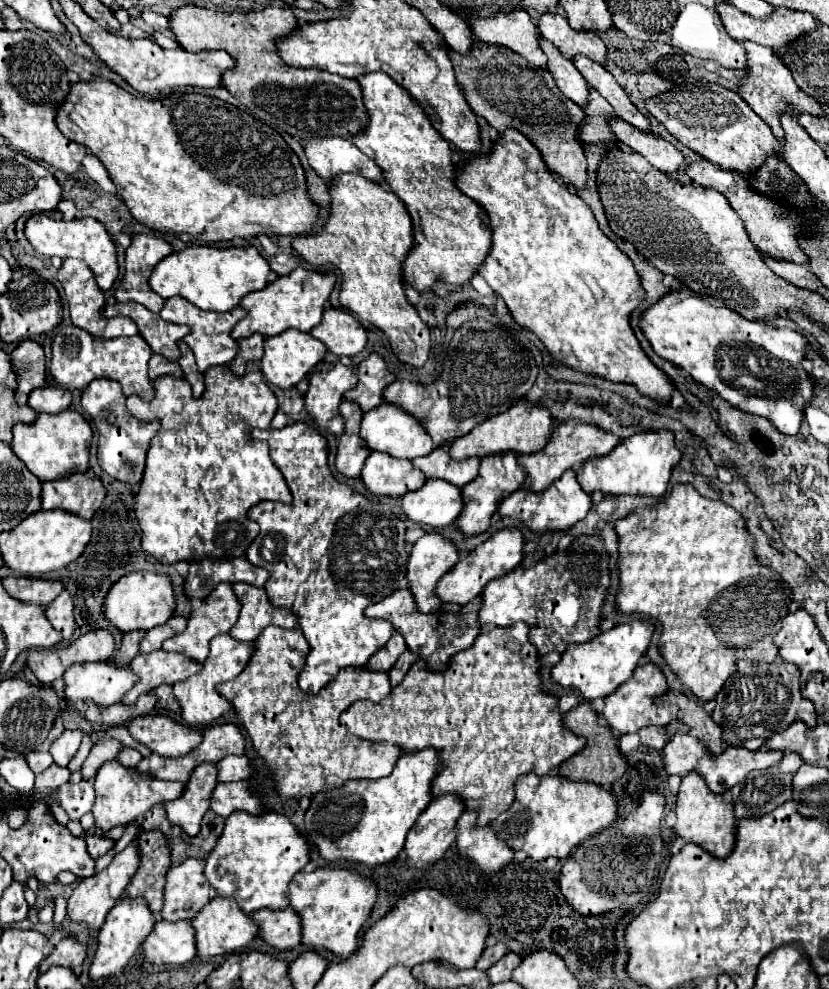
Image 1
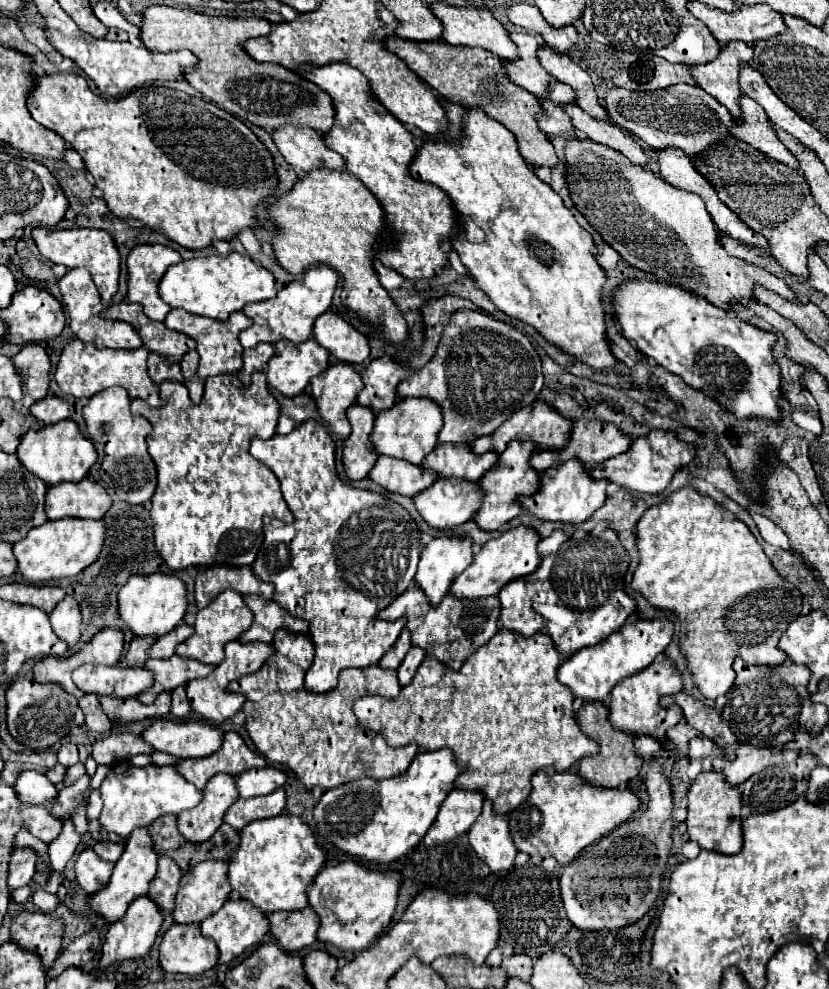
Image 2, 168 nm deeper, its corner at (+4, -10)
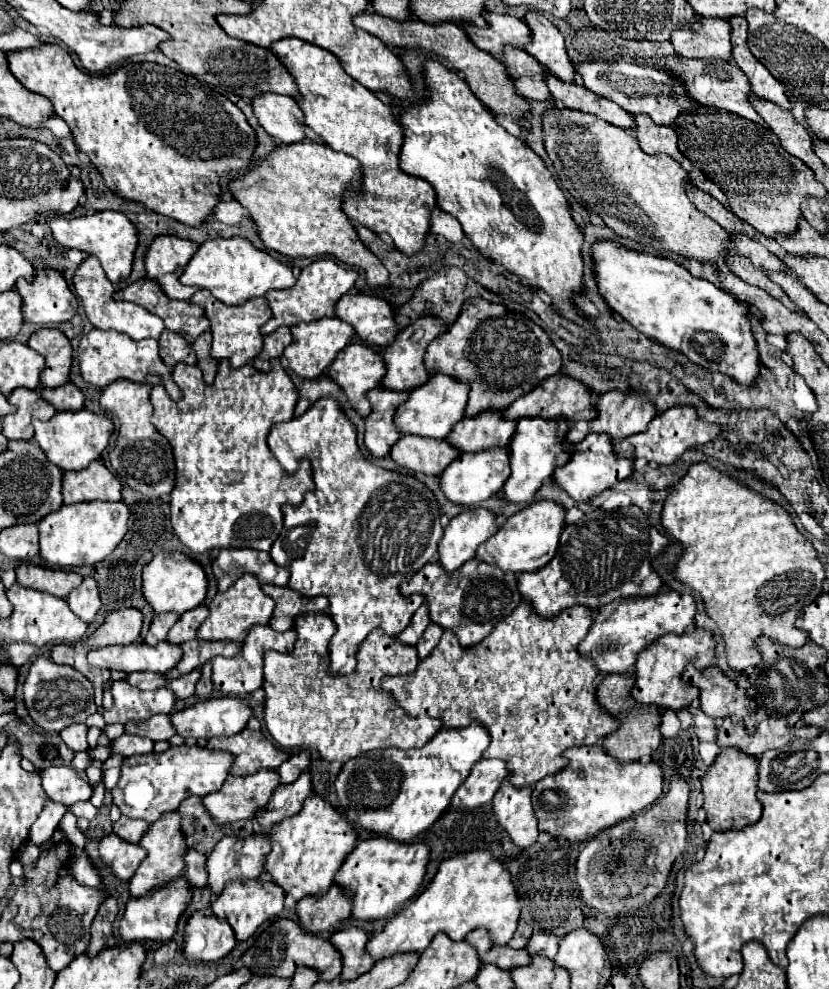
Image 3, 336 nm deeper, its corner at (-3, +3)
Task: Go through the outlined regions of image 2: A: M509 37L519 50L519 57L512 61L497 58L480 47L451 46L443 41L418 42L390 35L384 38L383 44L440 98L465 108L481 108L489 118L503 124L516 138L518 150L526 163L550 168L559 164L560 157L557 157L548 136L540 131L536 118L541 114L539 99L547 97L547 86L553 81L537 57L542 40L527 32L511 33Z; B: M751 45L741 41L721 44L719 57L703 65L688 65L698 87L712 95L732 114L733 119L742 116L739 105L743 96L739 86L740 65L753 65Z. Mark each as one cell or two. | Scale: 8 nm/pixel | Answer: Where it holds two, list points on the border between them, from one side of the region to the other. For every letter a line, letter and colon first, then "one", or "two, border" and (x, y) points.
A: two, border (502, 59), (502, 68), (509, 78), (539, 98)
B: one

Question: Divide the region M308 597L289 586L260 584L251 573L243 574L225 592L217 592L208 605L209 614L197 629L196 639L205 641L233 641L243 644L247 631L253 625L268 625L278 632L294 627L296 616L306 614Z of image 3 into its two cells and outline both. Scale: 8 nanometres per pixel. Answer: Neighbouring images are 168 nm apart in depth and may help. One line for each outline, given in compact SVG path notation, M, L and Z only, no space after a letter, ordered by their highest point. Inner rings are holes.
M251 573L243 574L243 576L239 577L235 583L231 584L225 592L217 592L215 597L211 599L211 603L208 605L209 614L197 629L196 639L205 641L233 641L236 644L243 644L250 627L253 627L253 625L268 625L274 607L275 602L271 600L271 597L263 593L257 578L252 576Z
M260 584L261 590L275 602L275 607L268 626L278 632L287 631L294 627L296 616L306 614L305 606L308 597L290 589L289 586L275 584Z

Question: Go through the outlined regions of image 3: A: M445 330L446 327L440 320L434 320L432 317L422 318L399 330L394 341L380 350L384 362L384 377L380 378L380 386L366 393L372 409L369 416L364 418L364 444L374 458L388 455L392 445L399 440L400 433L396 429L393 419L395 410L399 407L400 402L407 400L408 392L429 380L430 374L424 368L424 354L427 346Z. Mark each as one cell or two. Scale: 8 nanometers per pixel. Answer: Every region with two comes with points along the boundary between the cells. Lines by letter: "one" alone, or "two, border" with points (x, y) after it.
A: two, border (379, 387), (389, 388), (392, 391), (407, 392)

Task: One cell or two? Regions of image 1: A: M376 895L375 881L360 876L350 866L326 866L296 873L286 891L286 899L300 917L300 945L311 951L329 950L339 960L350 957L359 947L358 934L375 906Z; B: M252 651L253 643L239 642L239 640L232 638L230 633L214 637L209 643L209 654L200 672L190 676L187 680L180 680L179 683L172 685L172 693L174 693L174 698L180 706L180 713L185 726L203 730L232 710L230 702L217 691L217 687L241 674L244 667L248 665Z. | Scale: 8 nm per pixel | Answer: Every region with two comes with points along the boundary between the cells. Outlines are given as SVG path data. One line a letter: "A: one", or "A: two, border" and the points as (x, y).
A: one
B: one

